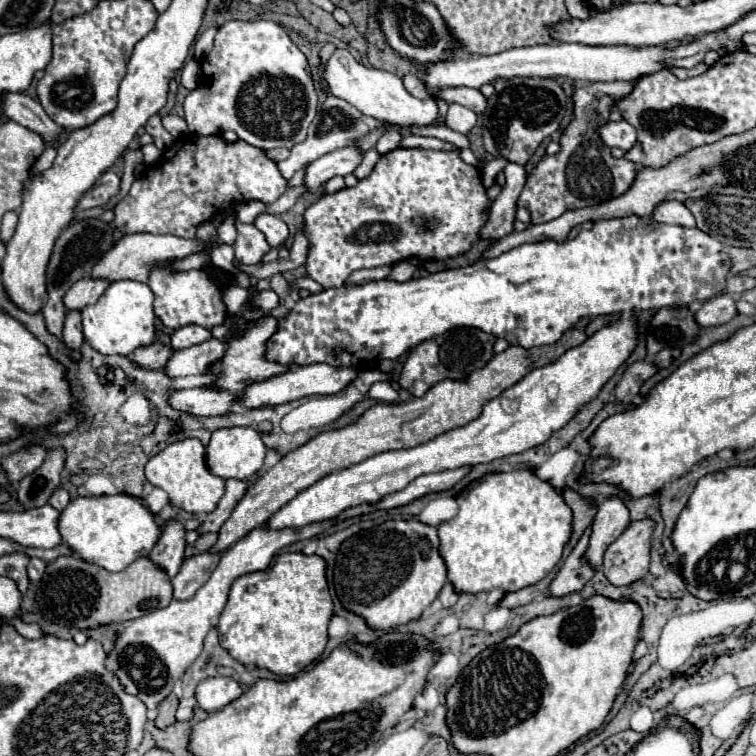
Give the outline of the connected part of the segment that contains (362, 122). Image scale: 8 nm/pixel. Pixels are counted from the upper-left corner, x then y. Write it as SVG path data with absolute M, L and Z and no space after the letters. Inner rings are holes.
M328 95L326 101L318 107L316 119L310 125L306 141L294 145L292 151L290 151L290 157L284 159L284 161L280 161L280 163L276 163L276 165L278 165L280 173L282 173L282 177L290 179L306 163L312 163L318 157L326 155L326 153L332 153L334 149L340 149L344 145L358 143L362 147L362 151L372 149L376 145L376 141L380 139L382 133L384 133L384 123L382 121L376 121L374 117L366 117L364 113L360 113L358 109L354 109L350 103L346 103L346 101L342 101L342 99L334 97L334 95Z

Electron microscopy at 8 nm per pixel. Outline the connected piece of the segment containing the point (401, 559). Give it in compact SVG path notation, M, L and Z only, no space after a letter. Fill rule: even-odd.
M384 521L346 539L336 555L334 589L342 607L358 613L370 629L390 631L418 619L446 583L436 527L412 521Z

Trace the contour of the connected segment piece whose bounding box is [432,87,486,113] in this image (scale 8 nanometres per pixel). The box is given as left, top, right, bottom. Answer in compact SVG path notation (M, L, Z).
M462 87L462 89L440 89L432 97L446 101L446 103L464 105L464 107L472 109L474 113L482 113L486 109L486 97L478 89L466 89L466 87Z

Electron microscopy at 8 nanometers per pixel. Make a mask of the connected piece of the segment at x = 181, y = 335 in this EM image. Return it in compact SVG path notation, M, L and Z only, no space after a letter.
M184 325L182 329L176 329L172 335L172 349L186 349L192 345L198 345L202 341L208 341L212 335L208 329L202 329L200 325Z

